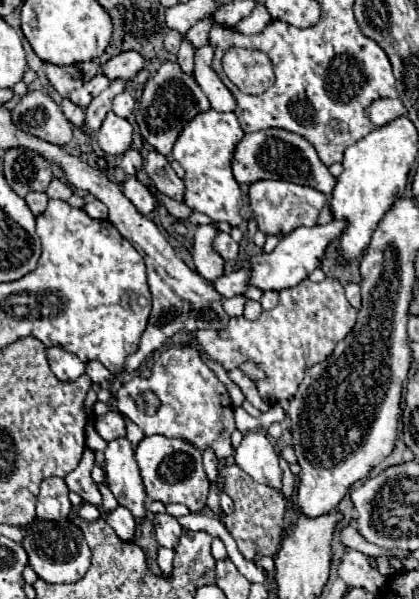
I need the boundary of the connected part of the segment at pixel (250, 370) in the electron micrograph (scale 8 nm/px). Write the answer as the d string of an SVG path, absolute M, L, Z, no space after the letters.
M242 362L242 366L238 366L254 384L258 384L262 378L266 378L266 374L262 374L260 366L254 366L254 362Z

